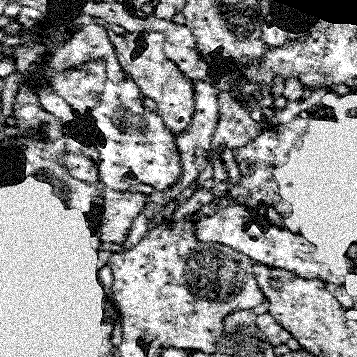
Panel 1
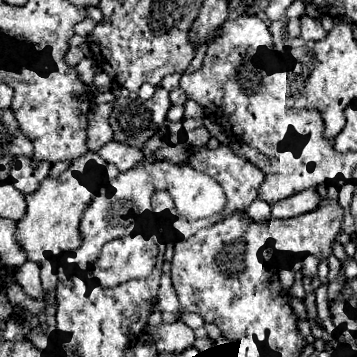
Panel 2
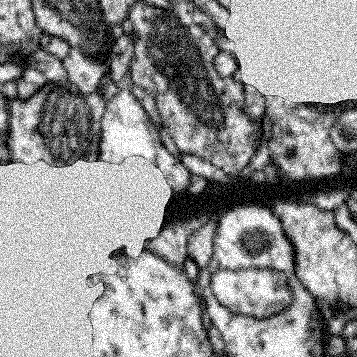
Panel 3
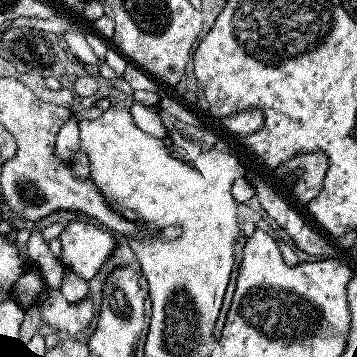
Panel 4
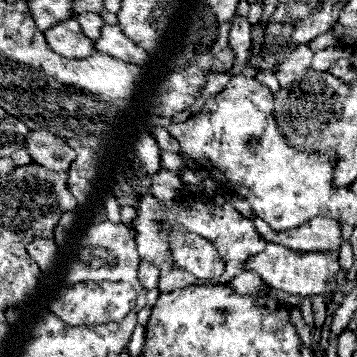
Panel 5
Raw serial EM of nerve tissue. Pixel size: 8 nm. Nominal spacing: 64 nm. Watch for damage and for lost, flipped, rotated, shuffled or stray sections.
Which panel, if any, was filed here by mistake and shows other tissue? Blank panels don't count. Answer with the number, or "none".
4

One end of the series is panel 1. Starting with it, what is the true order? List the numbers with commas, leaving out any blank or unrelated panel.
1, 2, 5, 3

